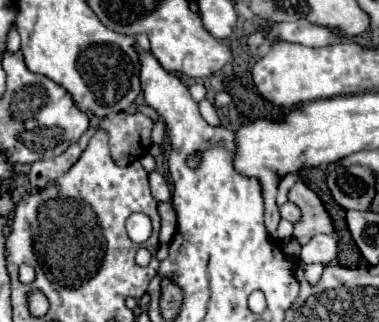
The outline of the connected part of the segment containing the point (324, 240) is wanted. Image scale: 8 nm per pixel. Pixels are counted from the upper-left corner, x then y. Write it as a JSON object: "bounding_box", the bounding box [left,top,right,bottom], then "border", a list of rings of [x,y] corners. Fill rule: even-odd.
{"bounding_box":[300,234,338,264],"border":[[[318,234],[306,246],[302,246],[300,260],[304,264],[332,264],[338,256],[338,240],[334,236]]]}

